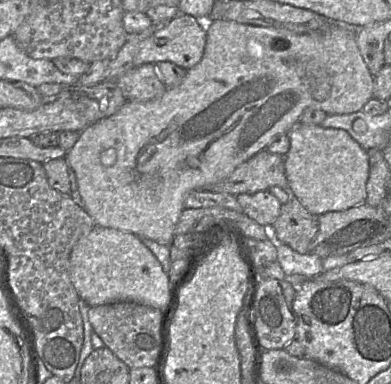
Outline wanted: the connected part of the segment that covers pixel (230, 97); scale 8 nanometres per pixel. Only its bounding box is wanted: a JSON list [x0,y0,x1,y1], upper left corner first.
[65,20,374,246]

